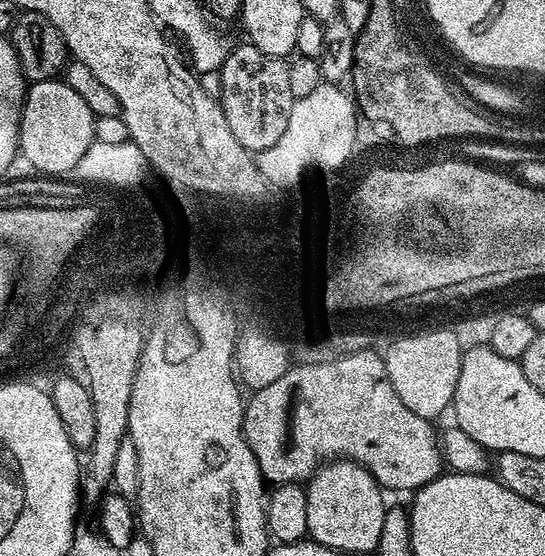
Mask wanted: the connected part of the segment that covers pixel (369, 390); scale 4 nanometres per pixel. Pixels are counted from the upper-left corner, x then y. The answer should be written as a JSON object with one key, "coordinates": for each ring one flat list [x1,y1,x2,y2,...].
{"coordinates":[[376,350,352,353,322,365,296,364,276,382,251,393,244,409,244,437,269,485,300,484,307,481,322,462,341,458,361,464,380,485,392,492,415,493,442,472,442,453,433,421,414,414,394,394,384,375,384,358]]}

